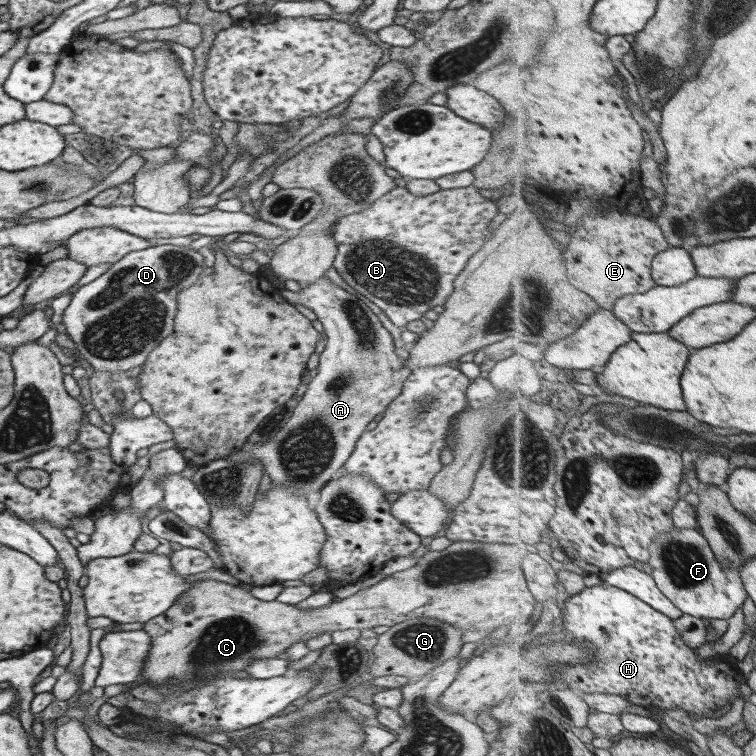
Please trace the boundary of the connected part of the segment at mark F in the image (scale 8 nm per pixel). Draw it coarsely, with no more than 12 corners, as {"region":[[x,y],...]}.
{"region":[[701,530],[653,537],[652,575],[682,611],[731,618],[749,596]]}

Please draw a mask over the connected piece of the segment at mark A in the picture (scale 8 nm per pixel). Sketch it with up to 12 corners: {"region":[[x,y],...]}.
{"region":[[325,275],[292,305],[325,346],[289,421],[240,450],[306,498],[339,472],[410,370]]}

